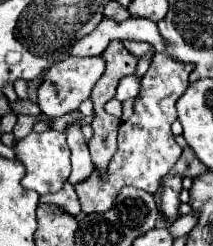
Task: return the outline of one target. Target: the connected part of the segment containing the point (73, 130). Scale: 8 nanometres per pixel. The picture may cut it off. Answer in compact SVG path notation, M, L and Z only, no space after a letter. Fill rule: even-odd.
M79 123L67 125L65 135L67 135L67 145L71 149L71 167L73 167L69 181L71 181L71 185L77 185L77 183L81 183L81 179L89 177L89 173L93 171L93 161L89 157L89 149L83 139Z

